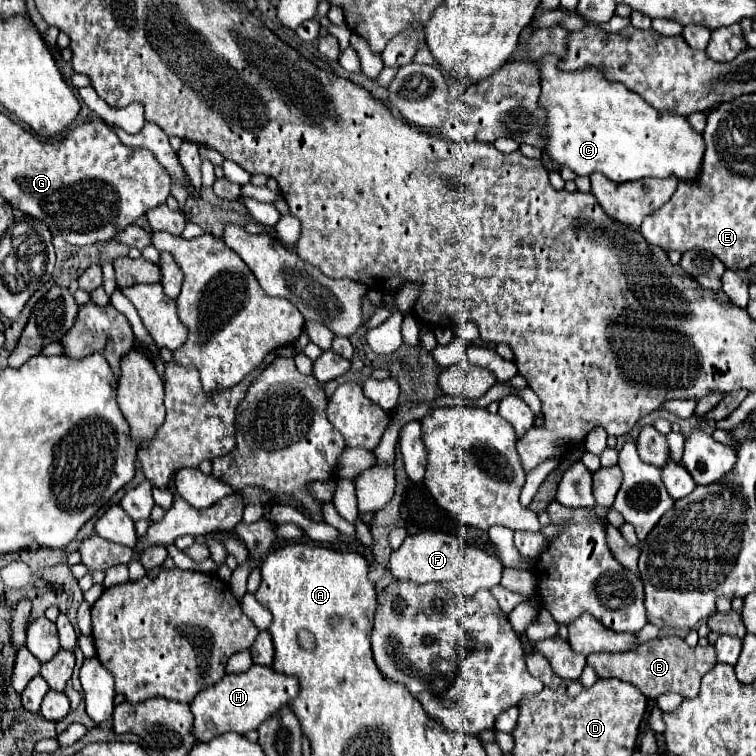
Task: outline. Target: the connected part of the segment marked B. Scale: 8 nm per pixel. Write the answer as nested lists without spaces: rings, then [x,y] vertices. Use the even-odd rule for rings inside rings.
[[[665,637],[641,643],[629,653],[591,653],[587,655],[587,663],[597,671],[601,679],[621,679],[625,683],[635,685],[647,699],[655,701],[665,693],[679,693],[685,699],[693,699],[699,693],[701,677],[713,669],[715,653],[713,645],[707,647],[689,647],[681,637]]]

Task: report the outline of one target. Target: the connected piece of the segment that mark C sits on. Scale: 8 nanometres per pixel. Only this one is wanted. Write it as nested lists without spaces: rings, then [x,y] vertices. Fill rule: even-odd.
[[[551,53],[543,55],[537,65],[541,83],[539,107],[545,113],[541,139],[545,141],[545,153],[553,161],[569,167],[575,175],[591,175],[599,171],[617,183],[637,181],[643,177],[669,177],[669,173],[685,181],[693,181],[697,177],[705,143],[701,133],[691,129],[685,117],[653,111],[653,107],[649,107],[639,95],[633,95],[633,91],[629,91],[623,83],[607,81],[595,67],[583,67],[567,73],[559,69],[559,57]]]

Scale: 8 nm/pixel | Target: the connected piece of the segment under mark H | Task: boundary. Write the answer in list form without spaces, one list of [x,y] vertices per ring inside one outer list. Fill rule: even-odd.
[[[253,665],[247,673],[227,673],[217,687],[201,691],[201,695],[197,695],[189,705],[195,715],[193,733],[197,733],[199,741],[211,741],[215,735],[223,735],[227,731],[245,735],[247,731],[255,731],[263,721],[275,717],[283,707],[289,707],[299,691],[301,687],[297,677],[277,673],[271,667]]]

